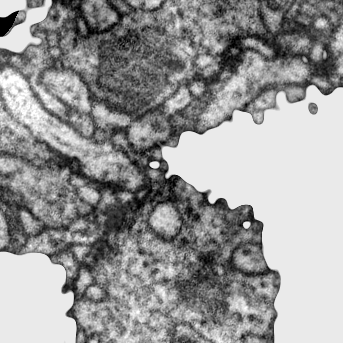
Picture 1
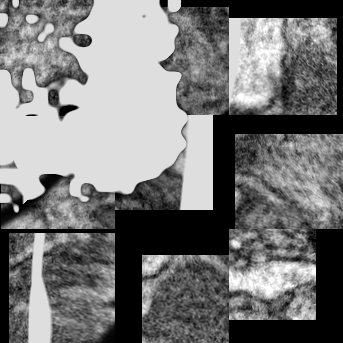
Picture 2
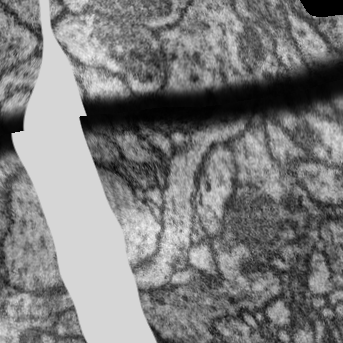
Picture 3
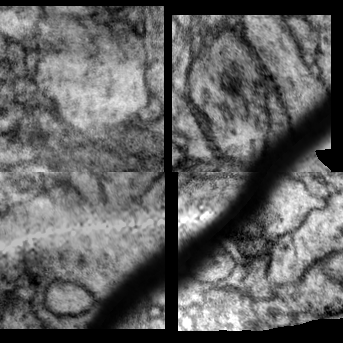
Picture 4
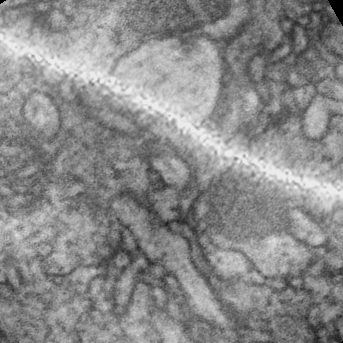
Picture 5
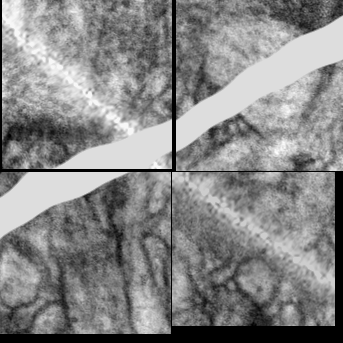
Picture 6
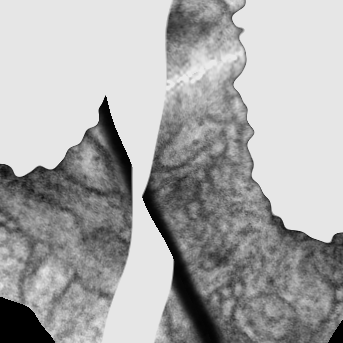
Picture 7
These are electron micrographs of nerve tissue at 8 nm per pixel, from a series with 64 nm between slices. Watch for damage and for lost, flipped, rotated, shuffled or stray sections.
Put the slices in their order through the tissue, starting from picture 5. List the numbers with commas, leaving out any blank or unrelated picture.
5, 2, 1, 6, 3, 7, 4

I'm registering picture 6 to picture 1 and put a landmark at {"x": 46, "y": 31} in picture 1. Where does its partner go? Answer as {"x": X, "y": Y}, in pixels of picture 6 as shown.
{"x": 213, "y": 321}

